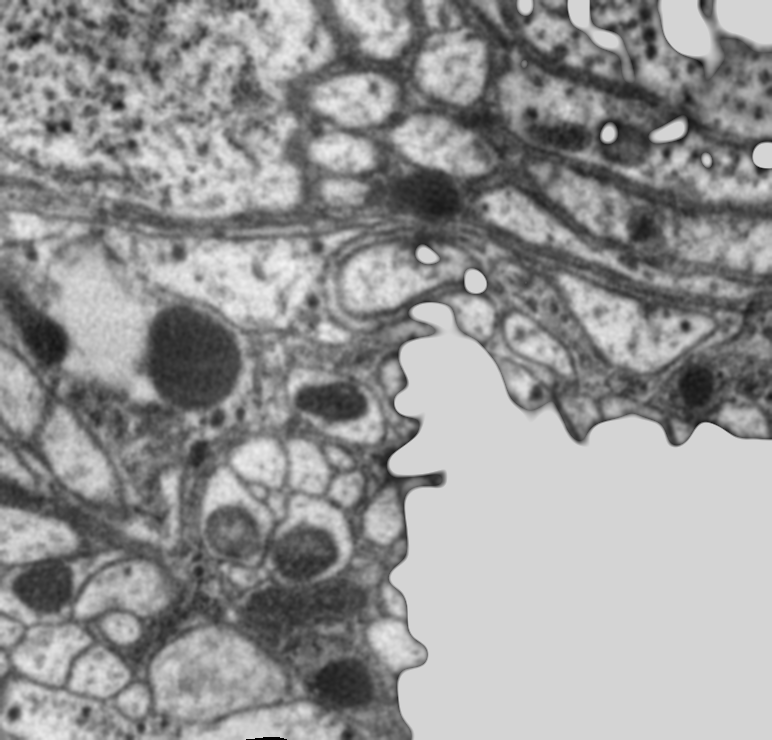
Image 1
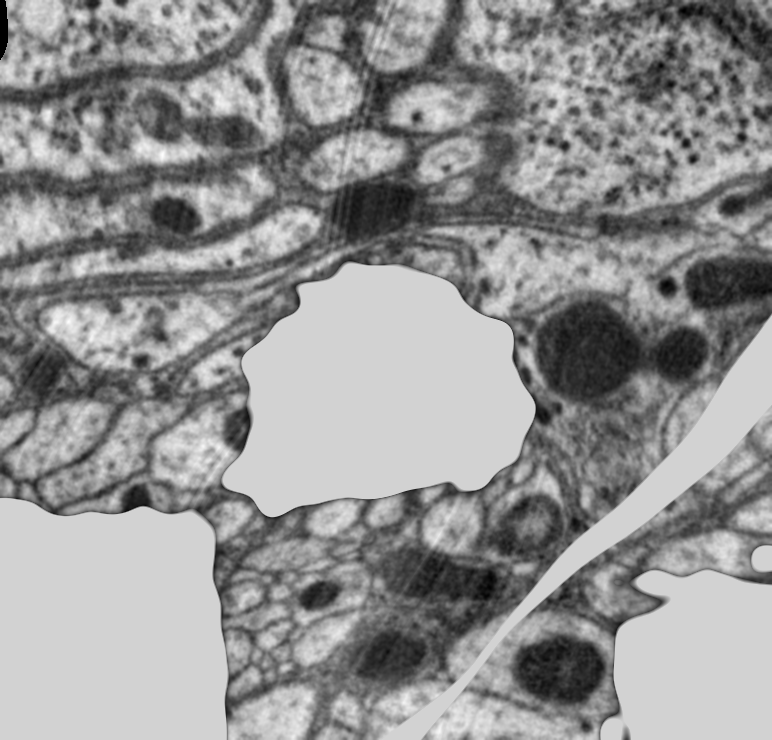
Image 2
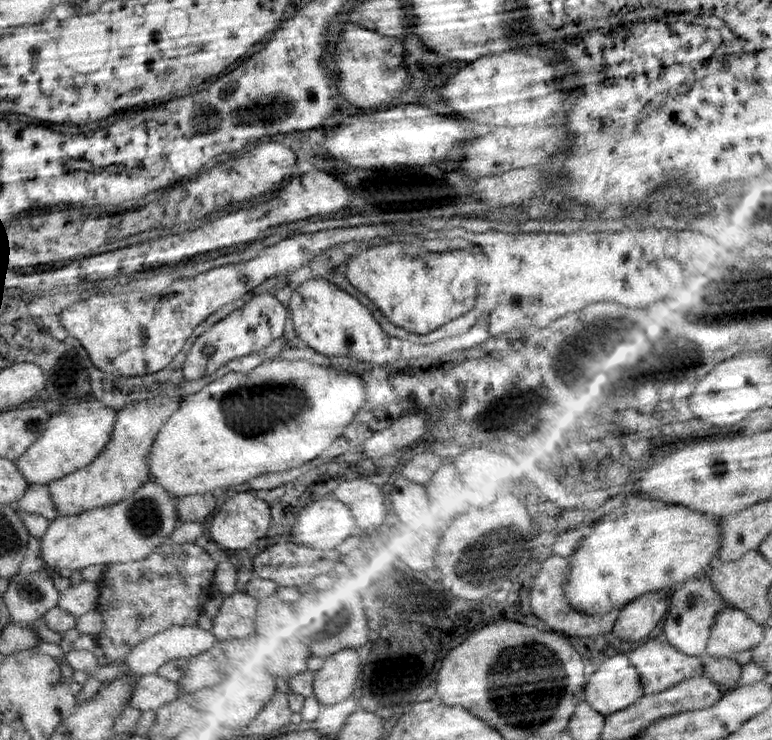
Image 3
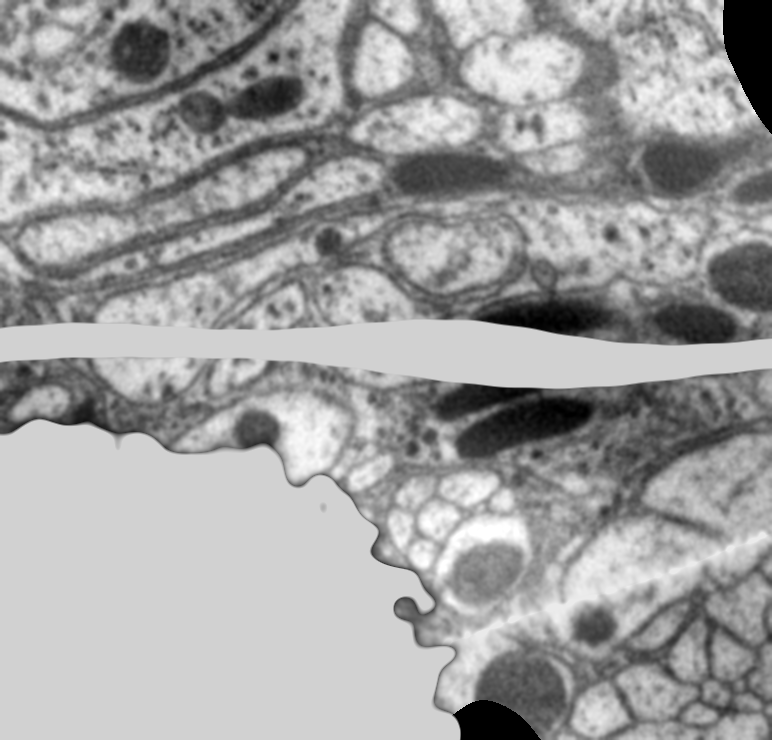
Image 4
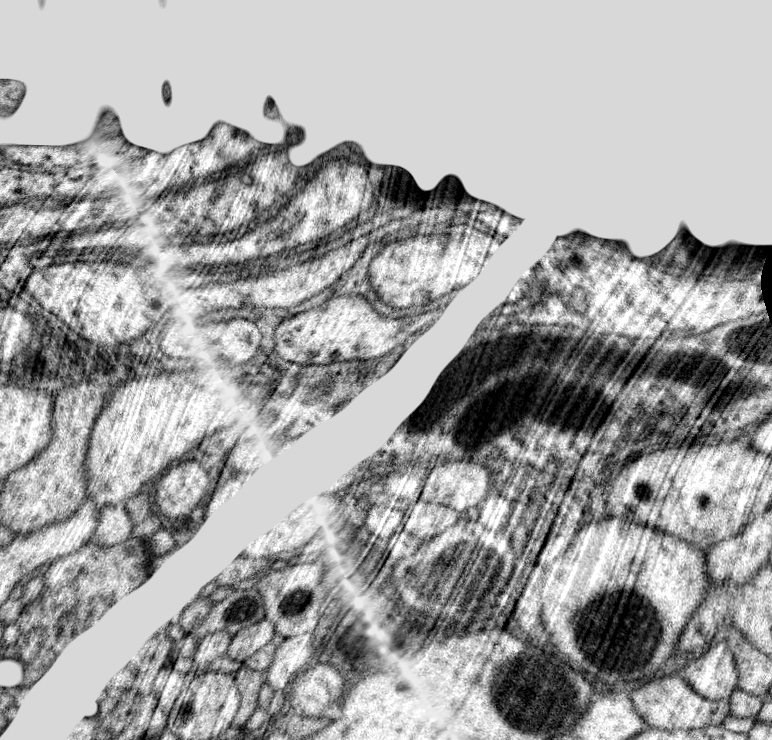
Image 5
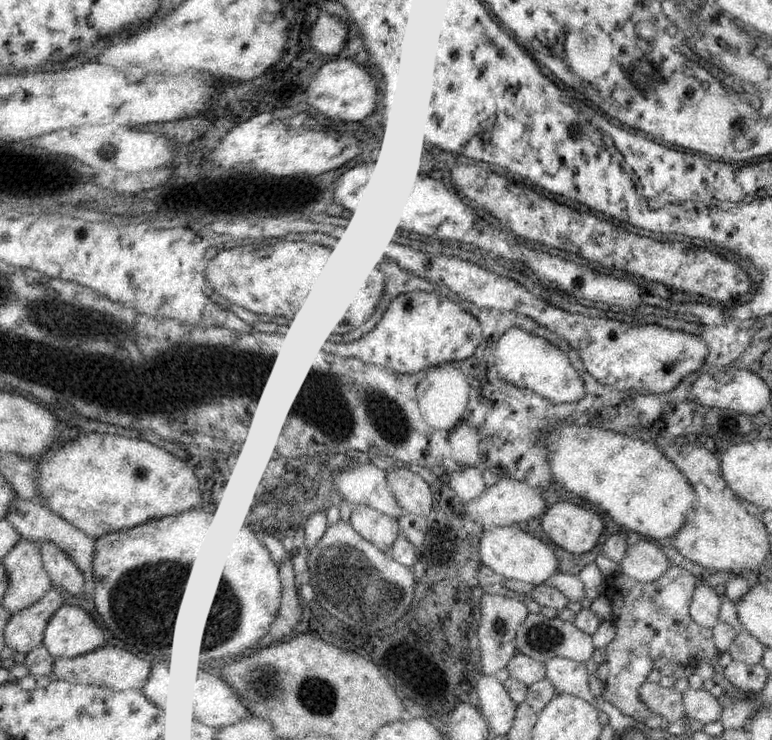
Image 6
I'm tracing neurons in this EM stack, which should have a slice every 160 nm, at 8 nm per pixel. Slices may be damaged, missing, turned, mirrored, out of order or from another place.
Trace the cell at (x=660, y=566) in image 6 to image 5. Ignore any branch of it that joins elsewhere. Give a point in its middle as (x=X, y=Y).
(x=113, y=526)

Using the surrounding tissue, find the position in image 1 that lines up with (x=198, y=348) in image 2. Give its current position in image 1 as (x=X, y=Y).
(x=575, y=343)

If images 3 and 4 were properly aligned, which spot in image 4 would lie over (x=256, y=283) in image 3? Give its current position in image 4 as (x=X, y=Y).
(x=275, y=269)

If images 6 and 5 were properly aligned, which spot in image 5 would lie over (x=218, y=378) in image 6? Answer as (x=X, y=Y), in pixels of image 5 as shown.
(x=558, y=387)

